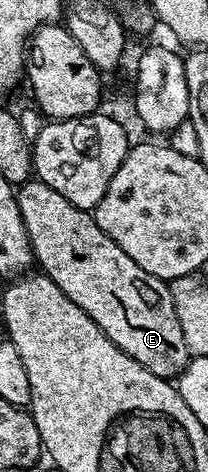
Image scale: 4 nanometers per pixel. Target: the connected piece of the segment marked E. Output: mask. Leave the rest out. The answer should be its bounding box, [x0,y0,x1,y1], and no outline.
[16,179,191,379]

